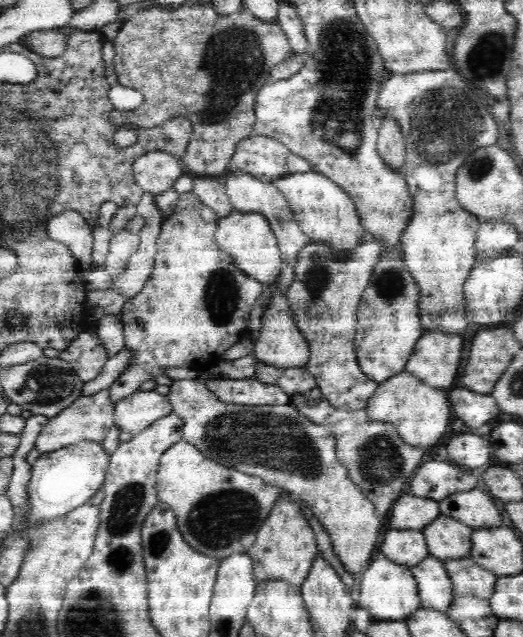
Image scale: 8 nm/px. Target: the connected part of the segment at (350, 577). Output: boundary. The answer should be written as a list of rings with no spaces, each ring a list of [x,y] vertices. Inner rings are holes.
[[[179,440],[163,452],[157,470],[157,495],[160,501],[171,507],[177,518],[177,526],[187,544],[205,556],[222,560],[226,556],[247,553],[256,540],[257,531],[268,520],[269,512],[281,498],[298,503],[313,528],[318,552],[341,577],[347,590],[355,586],[355,575],[347,572],[333,550],[332,540],[321,522],[305,506],[298,496],[287,494],[279,485],[269,484],[259,476],[226,468],[205,457],[198,448]]]

